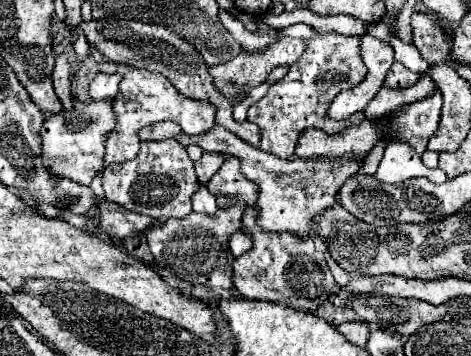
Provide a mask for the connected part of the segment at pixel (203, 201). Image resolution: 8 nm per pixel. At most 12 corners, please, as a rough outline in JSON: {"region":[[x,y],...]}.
{"region":[[204,185],[192,197],[192,210],[207,215],[217,211],[216,199]]}

